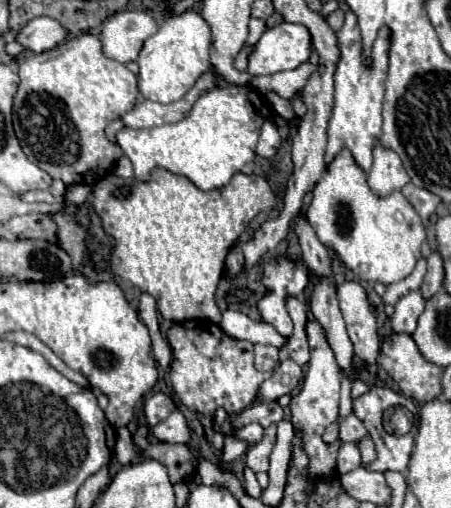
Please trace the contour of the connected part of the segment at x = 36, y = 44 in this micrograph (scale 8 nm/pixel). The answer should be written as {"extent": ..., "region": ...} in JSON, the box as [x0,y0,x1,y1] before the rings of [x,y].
{"extent":[17,17,67,53],"region":[[[35,17],[17,33],[17,43],[33,53],[43,53],[57,47],[67,37],[63,25],[51,17]]]}

